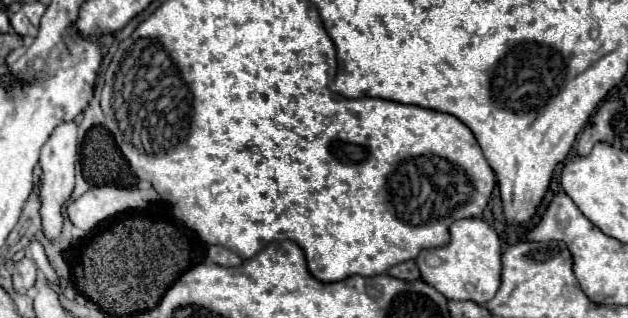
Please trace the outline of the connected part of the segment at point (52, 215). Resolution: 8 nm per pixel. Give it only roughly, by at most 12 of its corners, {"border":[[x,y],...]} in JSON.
{"border":[[60,123],[40,149],[42,227],[62,231],[74,189],[78,125]]}

